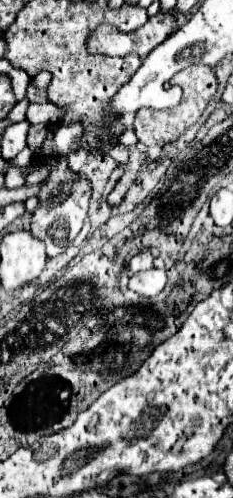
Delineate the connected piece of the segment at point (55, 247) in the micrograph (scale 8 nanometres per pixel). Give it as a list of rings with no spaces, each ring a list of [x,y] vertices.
[[[67,155],[61,159],[51,157],[47,163],[53,165],[53,171],[47,177],[45,189],[41,189],[41,193],[39,193],[41,207],[33,213],[31,233],[33,233],[33,237],[41,239],[47,245],[47,257],[51,259],[51,257],[57,257],[59,253],[63,253],[73,243],[77,233],[81,231],[85,217],[87,217],[91,187],[87,183],[87,179],[83,179],[81,175],[77,175],[69,169]]]

